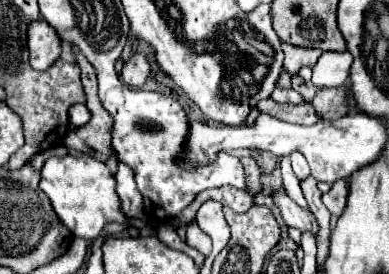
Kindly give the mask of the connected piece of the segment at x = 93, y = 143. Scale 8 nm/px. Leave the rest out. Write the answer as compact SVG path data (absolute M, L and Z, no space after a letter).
M72 45L72 53L76 57L76 63L82 71L82 85L84 85L84 93L86 93L86 107L90 111L90 121L74 131L70 131L64 139L64 145L68 149L76 149L84 155L90 155L98 161L106 161L112 155L110 143L110 129L112 129L112 117L106 113L106 109L102 107L102 103L98 101L98 81L96 81L96 71L94 67L82 57L82 53L78 53L78 47Z

